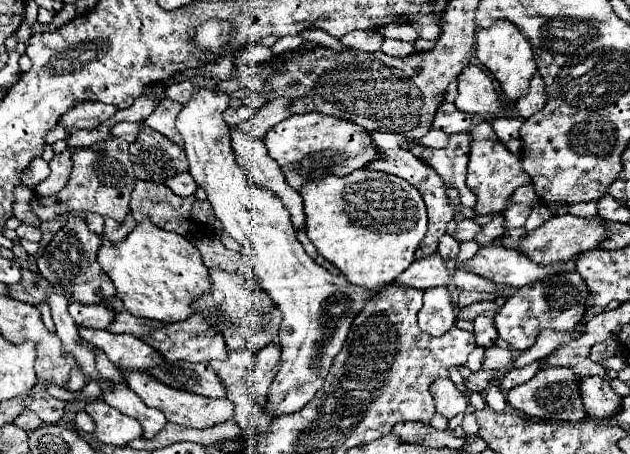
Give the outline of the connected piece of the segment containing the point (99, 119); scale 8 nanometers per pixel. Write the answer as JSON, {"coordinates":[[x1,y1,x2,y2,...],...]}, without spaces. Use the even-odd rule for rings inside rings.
{"coordinates":[[82,102,74,108,70,108,62,118,60,124,64,128,76,126,80,130,92,130,104,124,108,118,112,118,118,112,118,106,114,104,102,104,102,102]]}

